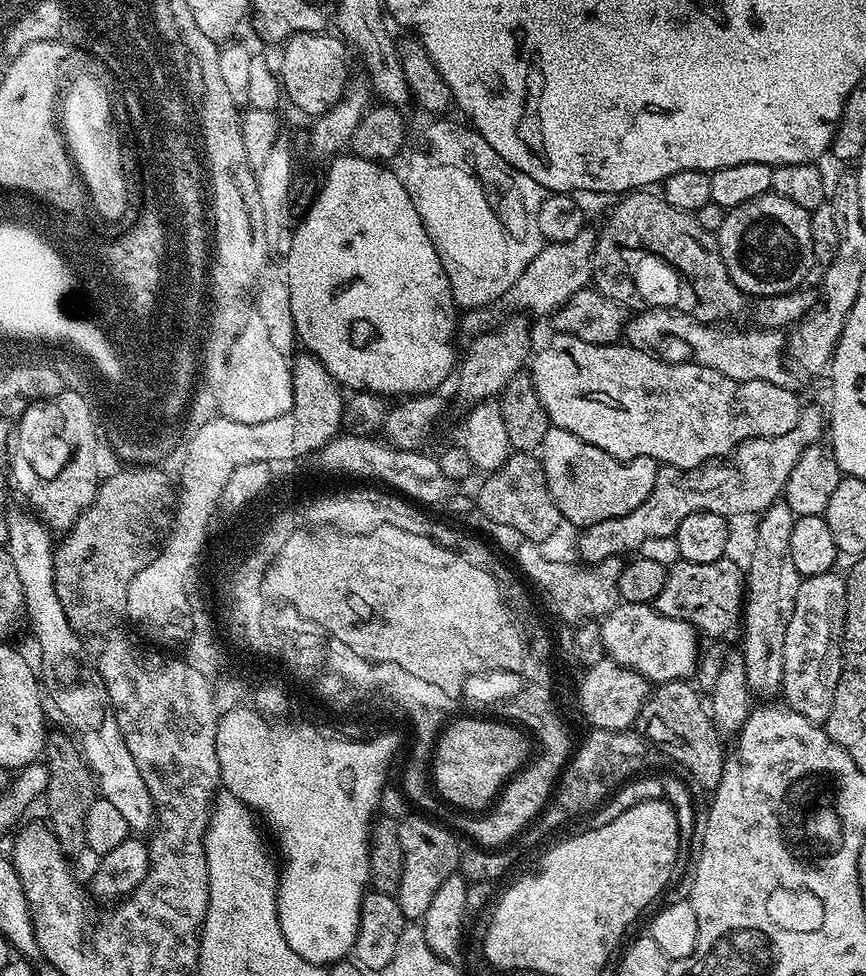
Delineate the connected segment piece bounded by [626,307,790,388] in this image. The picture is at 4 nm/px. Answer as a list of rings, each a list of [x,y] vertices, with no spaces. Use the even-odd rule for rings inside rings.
[[[649,307],[648,312],[640,312],[636,317],[629,319],[626,324],[626,336],[635,347],[647,349],[648,344],[656,344],[660,336],[673,336],[681,340],[686,347],[692,351],[691,359],[702,366],[710,366],[710,370],[718,370],[718,374],[726,374],[726,378],[738,382],[754,382],[765,380],[771,384],[777,384],[783,388],[789,387],[788,372],[784,369],[784,360],[780,357],[780,340],[775,331],[772,330],[751,330],[752,332],[715,332],[712,324],[702,324],[694,320],[684,312],[677,312],[675,308],[653,308]]]

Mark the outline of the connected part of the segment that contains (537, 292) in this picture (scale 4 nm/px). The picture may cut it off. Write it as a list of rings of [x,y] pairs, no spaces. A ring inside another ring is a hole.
[[[585,230],[577,234],[574,238],[570,238],[570,242],[562,242],[561,244],[545,243],[544,247],[530,262],[530,266],[526,266],[526,270],[514,282],[514,286],[509,288],[506,293],[506,300],[513,304],[513,309],[524,310],[520,308],[529,308],[536,316],[551,317],[552,313],[558,311],[563,304],[572,297],[578,290],[589,287],[590,281],[593,279],[592,270],[592,251],[596,248],[597,233],[591,230]]]

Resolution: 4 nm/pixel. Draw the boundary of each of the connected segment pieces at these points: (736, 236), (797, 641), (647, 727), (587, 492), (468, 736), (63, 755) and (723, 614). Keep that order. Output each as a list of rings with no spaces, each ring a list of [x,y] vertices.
[[[771,191],[758,198],[750,198],[750,202],[742,202],[742,206],[727,209],[724,221],[718,233],[720,257],[730,274],[730,278],[740,287],[740,291],[748,298],[762,296],[784,296],[787,292],[797,291],[800,284],[814,268],[812,254],[812,217],[809,209],[798,206],[798,202],[790,202],[790,198],[782,198]]]
[[[831,571],[801,579],[798,598],[794,598],[794,614],[790,614],[790,626],[786,626],[782,700],[787,707],[819,725],[827,721],[830,706],[834,706],[834,690],[842,667],[846,586],[845,577],[836,575]]]
[[[666,680],[659,686],[651,689],[650,695],[640,707],[640,712],[636,715],[635,723],[642,729],[642,734],[659,751],[663,752],[669,761],[672,760],[681,768],[688,772],[688,776],[701,788],[705,794],[716,791],[718,782],[722,782],[722,770],[724,769],[725,748],[720,746],[722,738],[712,724],[709,709],[702,701],[701,693],[688,680]]]
[[[549,427],[538,449],[544,481],[561,517],[572,524],[587,526],[630,514],[652,493],[657,461],[648,456],[615,460],[590,442],[582,442],[570,430]]]
[[[468,716],[454,721],[441,736],[439,733],[430,757],[430,776],[441,801],[449,800],[454,807],[464,808],[460,810],[487,809],[509,777],[525,767],[530,752],[529,737],[519,727],[501,723]]]
[[[49,731],[46,736],[46,760],[49,780],[44,795],[52,826],[54,842],[70,858],[87,851],[86,817],[90,806],[98,798],[95,777],[84,761],[81,749],[64,732]]]
[[[731,558],[718,562],[686,562],[680,560],[668,568],[666,586],[654,607],[666,618],[681,620],[708,636],[720,636],[737,627],[746,601],[746,572]]]

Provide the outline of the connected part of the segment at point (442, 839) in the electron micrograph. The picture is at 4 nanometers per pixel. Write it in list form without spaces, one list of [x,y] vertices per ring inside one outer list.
[[[423,815],[408,816],[398,824],[398,838],[402,846],[404,869],[400,891],[395,893],[397,902],[404,915],[405,921],[416,922],[424,917],[434,899],[438,886],[446,882],[460,867],[461,846],[456,845],[456,840],[440,824],[435,824],[435,819],[425,818]]]

